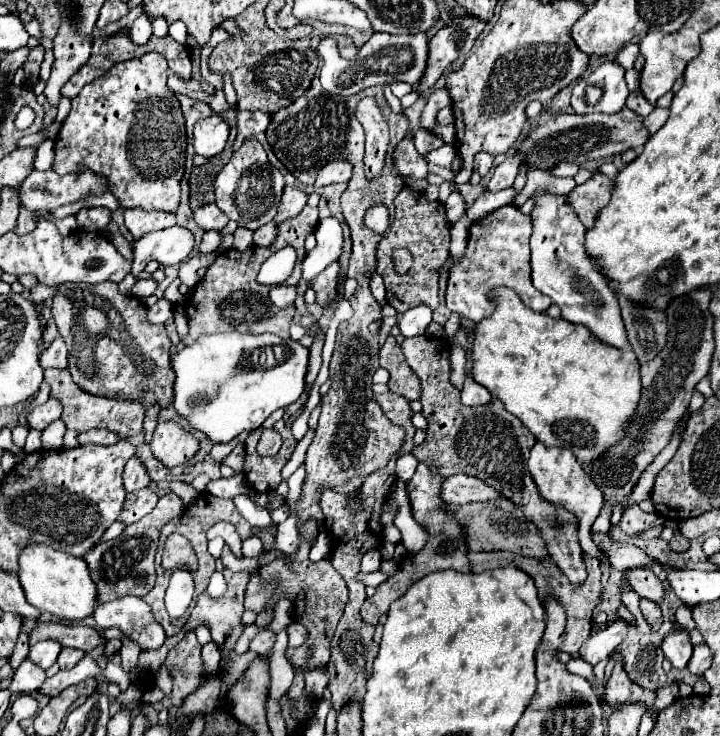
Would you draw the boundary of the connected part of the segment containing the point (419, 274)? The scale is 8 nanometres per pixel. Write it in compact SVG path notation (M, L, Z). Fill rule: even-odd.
M403 187L397 197L395 197L395 221L389 225L385 237L377 243L377 271L383 275L385 281L385 289L387 289L387 303L391 307L395 307L397 313L405 313L421 303L431 307L432 310L438 306L438 280L439 280L439 267L441 263L445 263L447 255L449 255L449 229L451 223L445 215L445 207L439 201L429 201L423 193L415 193L409 187ZM399 247L407 247L413 253L413 267L409 269L409 273L405 275L397 275L393 271L393 261L391 261L391 253Z

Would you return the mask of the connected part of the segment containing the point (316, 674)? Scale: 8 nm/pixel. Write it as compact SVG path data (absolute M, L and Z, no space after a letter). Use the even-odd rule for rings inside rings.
M307 671L305 673L305 691L315 697L315 699L323 699L323 689L327 687L329 683L329 675L327 671Z

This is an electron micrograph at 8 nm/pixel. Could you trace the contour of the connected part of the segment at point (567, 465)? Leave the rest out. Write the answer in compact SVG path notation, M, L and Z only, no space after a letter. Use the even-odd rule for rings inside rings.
M535 443L533 449L531 449L531 457L529 457L529 473L531 477L535 479L535 485L537 485L537 491L539 491L539 497L553 503L555 507L561 507L569 513L573 513L577 517L577 525L579 525L579 541L581 541L581 547L593 555L593 557L599 557L601 561L605 561L605 557L601 557L597 553L597 549L593 547L591 543L591 537L589 537L589 529L593 525L593 521L597 519L601 507L603 507L603 492L585 475L583 467L577 463L573 465L575 461L575 455L571 455L571 451L567 449L561 449L561 447L547 447L543 443Z

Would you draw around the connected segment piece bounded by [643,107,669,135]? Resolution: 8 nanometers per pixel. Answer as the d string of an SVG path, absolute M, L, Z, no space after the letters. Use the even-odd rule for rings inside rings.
M655 107L655 109L651 111L651 115L647 115L647 117L643 119L643 125L647 125L649 135L653 135L653 133L667 121L667 117L669 117L669 109Z

